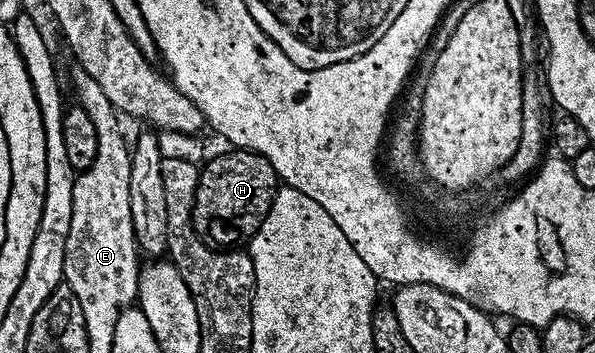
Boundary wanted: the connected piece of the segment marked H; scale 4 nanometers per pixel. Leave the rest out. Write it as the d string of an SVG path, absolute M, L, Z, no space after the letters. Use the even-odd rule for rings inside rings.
M226 150L204 163L191 207L191 221L198 236L219 250L235 250L250 245L265 222L281 187L273 166L261 154L246 150Z

